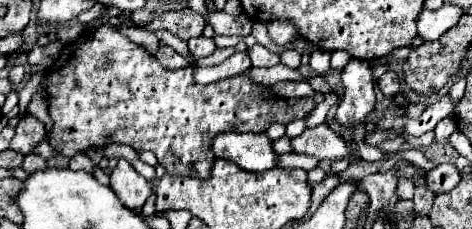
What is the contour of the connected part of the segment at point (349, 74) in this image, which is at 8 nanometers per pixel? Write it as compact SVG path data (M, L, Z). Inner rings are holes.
M350 58L346 68L342 70L342 82L346 90L336 110L336 120L342 126L350 128L354 124L364 122L376 102L370 64L366 64L366 60Z

